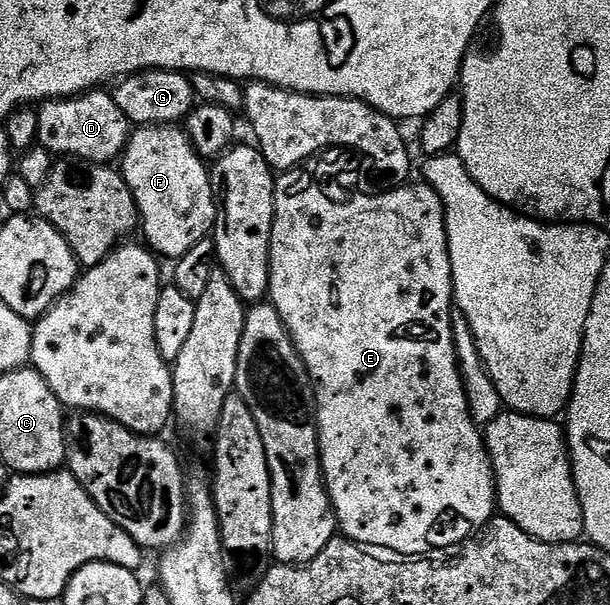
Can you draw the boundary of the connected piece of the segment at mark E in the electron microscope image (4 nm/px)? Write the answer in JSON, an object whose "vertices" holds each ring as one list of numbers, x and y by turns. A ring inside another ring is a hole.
{"vertices":[[328,149,308,159,306,163,293,168,291,171,282,172,275,180,275,220,273,221,273,233,271,234,271,280,269,281,269,302,277,309,281,321,291,334,293,345,305,361,305,369,309,373,312,383,315,384,315,425,319,428,319,459,323,463,323,481,327,484,327,492,331,498,331,507,335,511,335,522,338,530,346,538,359,544,364,549,379,549,384,547,387,552,395,557,427,557,432,553,439,553,442,547,455,549,467,542,468,539,479,534,490,519,496,518,497,500,495,497,495,472,496,468,491,467,491,455,487,452,487,447,483,444,484,432,473,421,469,413,469,401,465,397,465,385,463,384,463,372,459,370,459,355,455,351,455,330,451,324,451,312,453,310,453,285,451,284,451,266,449,265,449,249,447,248,447,234,445,233,445,217,443,216,443,206,441,197,433,188,426,185,411,187,412,185,399,185,395,191,387,191,384,195,351,195,348,199,338,199,335,191,331,188,331,183,339,183,342,179,347,179,351,175,351,170,355,167,356,156,347,149],[387,511,411,511,411,539,407,539,407,523,403,519,387,519]]}

